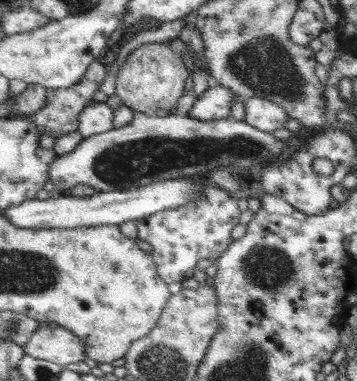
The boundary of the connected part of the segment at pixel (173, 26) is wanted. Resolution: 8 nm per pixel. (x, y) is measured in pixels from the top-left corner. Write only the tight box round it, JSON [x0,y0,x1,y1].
[99,21,185,97]

